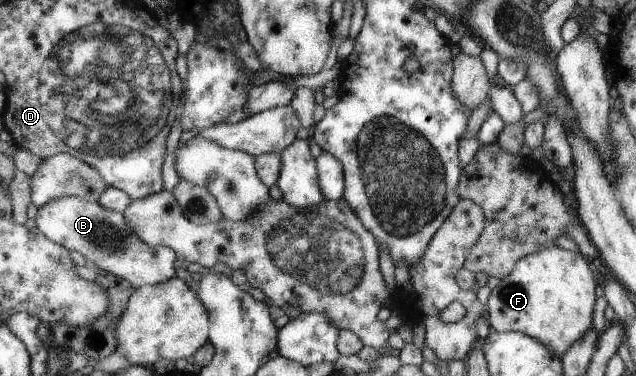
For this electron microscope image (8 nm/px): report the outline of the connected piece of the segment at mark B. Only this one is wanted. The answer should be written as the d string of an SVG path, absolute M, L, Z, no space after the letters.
M81 196L60 197L38 208L36 227L50 240L81 253L89 264L105 265L128 279L135 288L166 282L176 276L178 256L176 249L167 246L150 246L131 228L129 220L120 211L90 202Z

